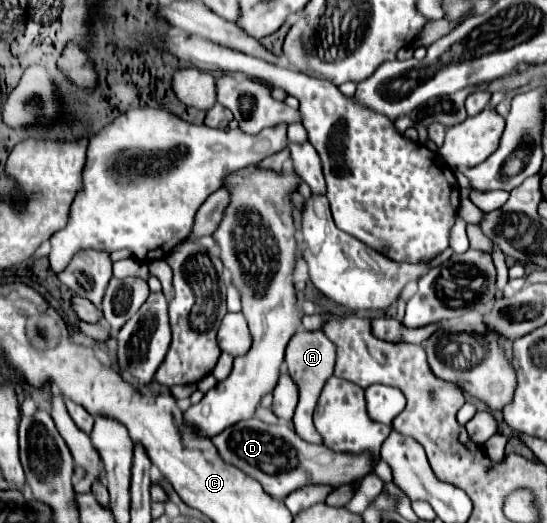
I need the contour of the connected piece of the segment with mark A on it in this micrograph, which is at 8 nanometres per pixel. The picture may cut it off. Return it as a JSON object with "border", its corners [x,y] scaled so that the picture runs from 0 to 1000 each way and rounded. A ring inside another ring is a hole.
{"border":[[[543,631],[539,642],[528,650],[525,658],[525,677],[521,677],[521,696],[528,715],[536,719],[536,727],[547,738],[547,772],[536,795],[539,807],[539,826],[558,841],[558,845],[572,845],[572,849],[590,849],[587,830],[576,822],[572,815],[572,784],[580,776],[583,753],[594,738],[594,730],[609,719],[609,700],[612,700],[612,658],[590,639],[590,631],[576,631],[576,635],[561,635],[561,631]]]}

